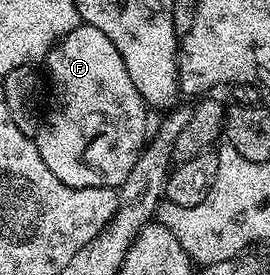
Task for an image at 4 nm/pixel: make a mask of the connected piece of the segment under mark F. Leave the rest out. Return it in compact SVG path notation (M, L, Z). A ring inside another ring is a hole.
M78 25L49 51L46 66L52 78L52 108L49 111L47 108L46 118L34 137L42 161L46 161L50 173L54 173L58 181L71 187L120 188L144 149L149 112L144 98L134 89L134 81L130 81L130 73L126 73L118 49L114 49L110 37L106 37L102 29Z

